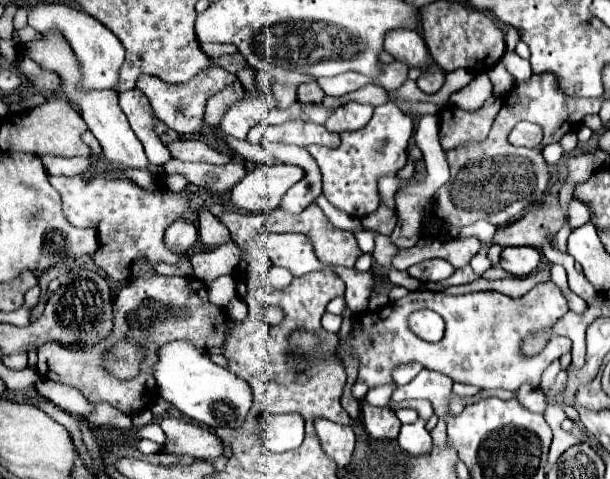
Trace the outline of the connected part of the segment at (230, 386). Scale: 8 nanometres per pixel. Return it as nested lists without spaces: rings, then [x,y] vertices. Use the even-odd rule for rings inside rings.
[[[171,341],[167,345],[163,345],[159,351],[157,351],[157,363],[153,367],[153,377],[157,381],[157,389],[159,389],[159,395],[163,399],[167,399],[173,407],[177,407],[183,415],[199,421],[199,423],[205,423],[209,427],[241,427],[241,423],[245,421],[247,413],[249,413],[249,407],[251,407],[251,387],[239,379],[237,375],[233,375],[229,369],[223,369],[219,365],[215,365],[209,355],[195,347],[193,343],[187,343],[187,341]]]

